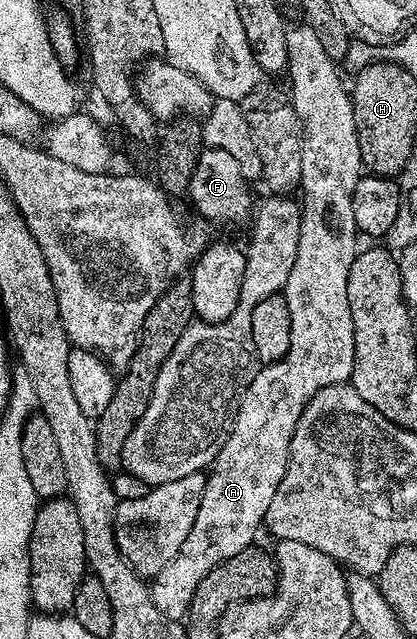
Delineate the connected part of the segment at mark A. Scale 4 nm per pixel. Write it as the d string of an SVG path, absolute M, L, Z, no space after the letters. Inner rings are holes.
M299 23L299 25L291 24L286 30L286 46L288 47L286 69L288 70L288 74L290 73L288 96L294 104L294 110L298 116L298 125L302 129L302 179L300 182L302 218L300 219L300 245L296 247L296 263L292 263L292 275L288 275L288 283L284 290L284 296L288 303L288 315L292 318L292 343L288 343L288 355L284 355L284 359L273 361L271 365L262 365L255 372L252 383L246 388L246 394L243 395L241 403L238 404L238 413L234 417L234 426L230 429L228 439L224 443L224 447L220 447L220 455L216 455L213 466L209 470L206 486L204 487L204 495L200 499L200 511L196 511L196 523L192 523L192 531L188 531L188 539L184 539L184 543L180 547L176 559L172 559L172 563L168 563L168 567L164 567L164 571L157 573L149 582L152 603L160 612L166 614L171 619L185 618L186 610L189 609L192 603L192 595L196 595L196 587L200 587L200 579L204 579L204 575L208 575L208 571L212 571L220 563L224 563L228 559L240 555L240 551L249 549L255 544L254 536L257 535L258 529L260 533L260 530L263 528L266 512L268 511L268 503L272 503L272 495L276 493L276 487L280 485L280 479L284 477L286 464L290 462L292 431L296 431L296 423L300 419L304 407L312 399L312 395L316 395L316 391L320 391L326 385L341 385L349 382L352 375L352 363L354 362L354 324L352 323L352 311L348 307L348 271L354 262L355 253L359 252L360 249L360 244L358 245L360 234L356 227L356 219L352 219L352 191L356 191L356 183L364 169L362 156L360 155L360 143L356 135L354 108L350 102L347 86L342 86L342 77L338 74L339 66L330 58L328 51L324 51L324 47L320 44L320 35L316 35L316 31L312 31L310 25L305 23Z

